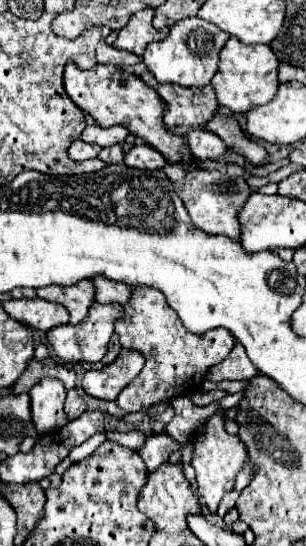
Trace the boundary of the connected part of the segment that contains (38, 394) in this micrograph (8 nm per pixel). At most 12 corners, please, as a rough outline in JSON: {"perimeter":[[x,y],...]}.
{"perimeter":[[65,386],[31,388],[31,414],[41,434],[65,426]]}

